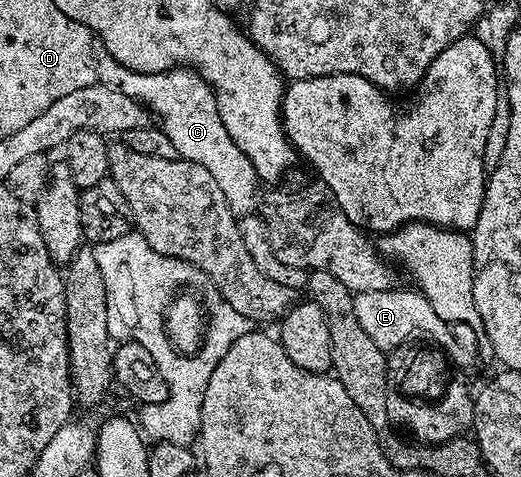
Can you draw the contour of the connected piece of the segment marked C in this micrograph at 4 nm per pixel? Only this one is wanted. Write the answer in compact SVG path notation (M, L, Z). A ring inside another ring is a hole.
M97 45L95 53L98 82L132 97L151 111L160 129L166 132L166 136L170 136L174 148L178 148L180 157L194 164L202 164L202 168L214 176L218 188L222 188L222 196L226 196L230 212L237 219L255 215L262 201L262 183L246 152L242 152L242 148L230 140L230 132L226 132L222 116L218 116L218 100L212 85L202 80L202 76L195 70L177 68L164 70L160 74L143 74L118 64L118 60L114 60L114 56L110 56L104 46Z

